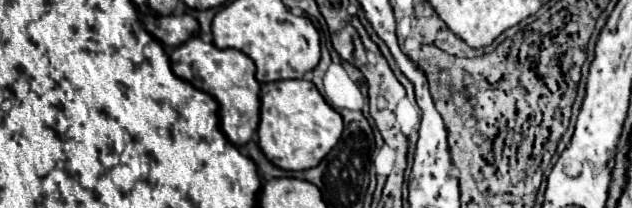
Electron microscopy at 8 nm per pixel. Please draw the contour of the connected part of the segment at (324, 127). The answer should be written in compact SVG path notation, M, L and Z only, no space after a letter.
M287 79L261 85L261 117L257 137L259 149L273 165L285 171L311 169L335 147L341 131L341 115L325 103L311 81Z

